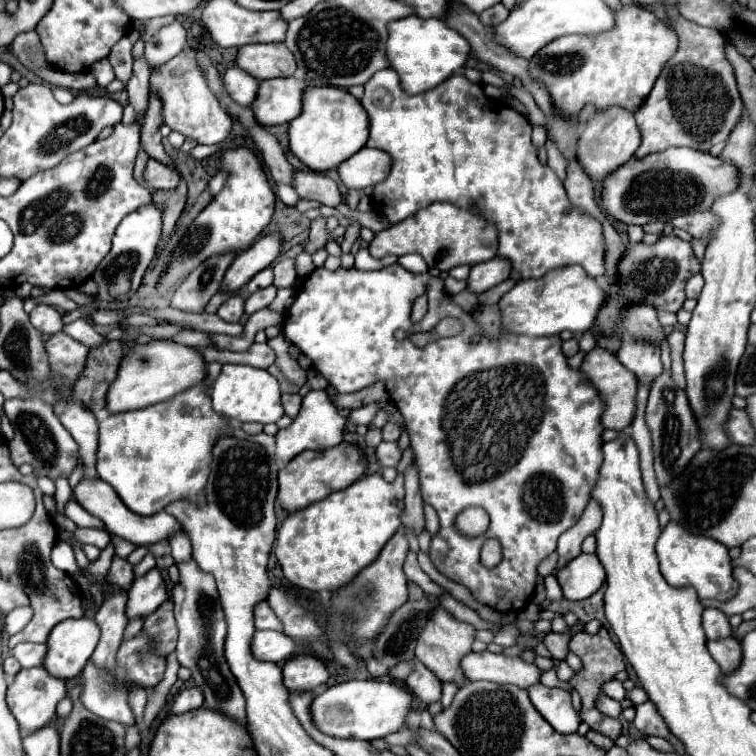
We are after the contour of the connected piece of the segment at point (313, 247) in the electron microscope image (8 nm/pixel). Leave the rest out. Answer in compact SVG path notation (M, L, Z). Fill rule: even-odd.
M317 217L315 221L311 221L311 233L309 233L309 243L307 243L305 251L315 253L315 251L321 249L327 241L337 239L337 237L341 237L343 233L345 233L345 227L341 227L341 225L339 225L335 231L327 231L325 219L323 219L323 217ZM339 229L341 229L341 231L339 231Z

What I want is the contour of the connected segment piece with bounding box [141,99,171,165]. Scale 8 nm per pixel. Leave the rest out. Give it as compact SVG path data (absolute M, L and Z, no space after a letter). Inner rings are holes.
M151 99L147 115L145 115L143 125L141 125L141 147L149 153L149 157L171 165L171 159L163 151L163 145L161 145L161 131L159 131L161 125L163 125L161 103L157 103L157 99Z

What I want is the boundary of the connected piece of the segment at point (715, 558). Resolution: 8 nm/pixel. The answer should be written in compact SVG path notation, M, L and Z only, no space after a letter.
M669 521L657 541L657 557L659 557L659 567L665 577L673 587L695 587L699 599L717 599L717 601L727 601L729 595L737 591L737 581L733 579L731 571L731 557L727 553L727 547L723 543L717 543L709 537L693 535L681 527L681 523Z

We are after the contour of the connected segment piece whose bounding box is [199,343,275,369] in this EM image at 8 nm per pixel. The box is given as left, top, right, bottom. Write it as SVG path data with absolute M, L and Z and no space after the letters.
M253 343L253 347L245 353L231 353L231 351L217 351L217 349L203 349L199 347L201 355L207 363L219 361L219 363L245 363L251 367L267 369L275 361L275 353L267 343Z

